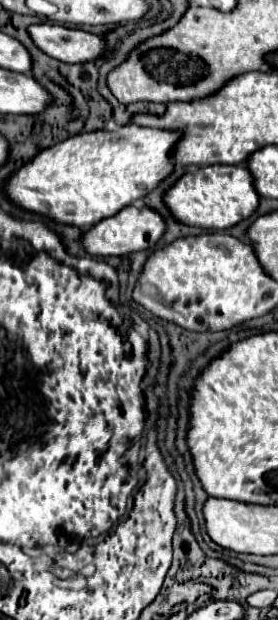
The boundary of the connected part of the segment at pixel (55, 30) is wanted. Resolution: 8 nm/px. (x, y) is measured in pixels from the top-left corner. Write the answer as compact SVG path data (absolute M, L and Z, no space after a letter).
M37 24L29 28L29 34L45 54L69 64L97 60L109 50L105 38L83 30L63 28L59 24Z

